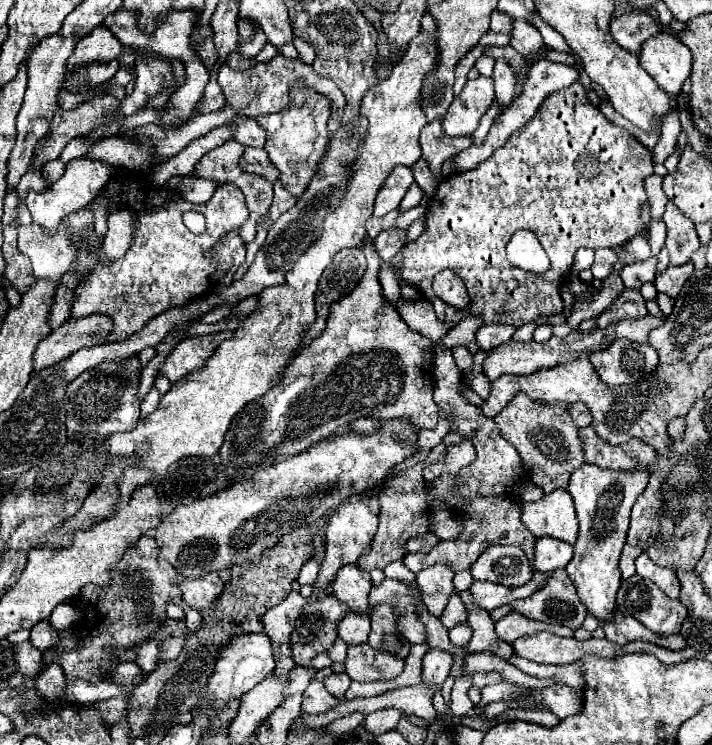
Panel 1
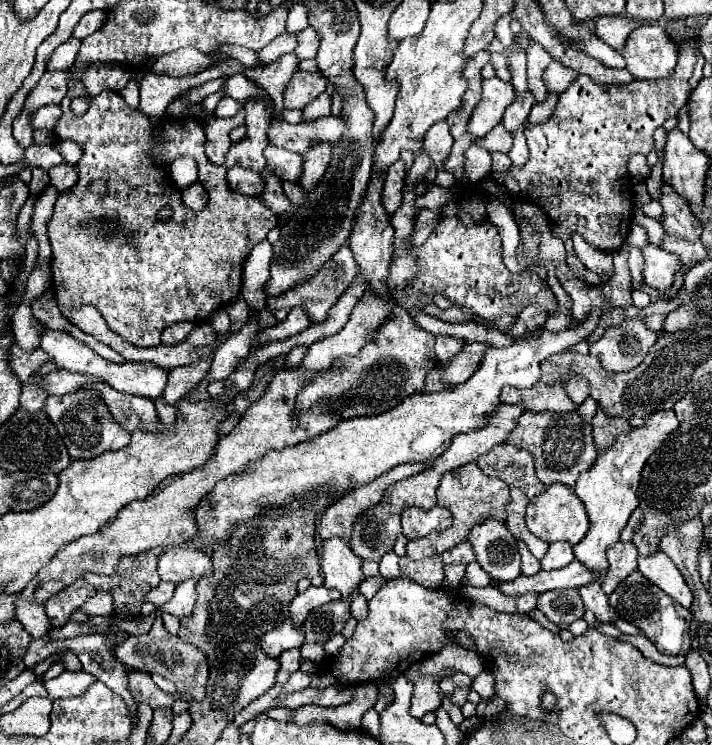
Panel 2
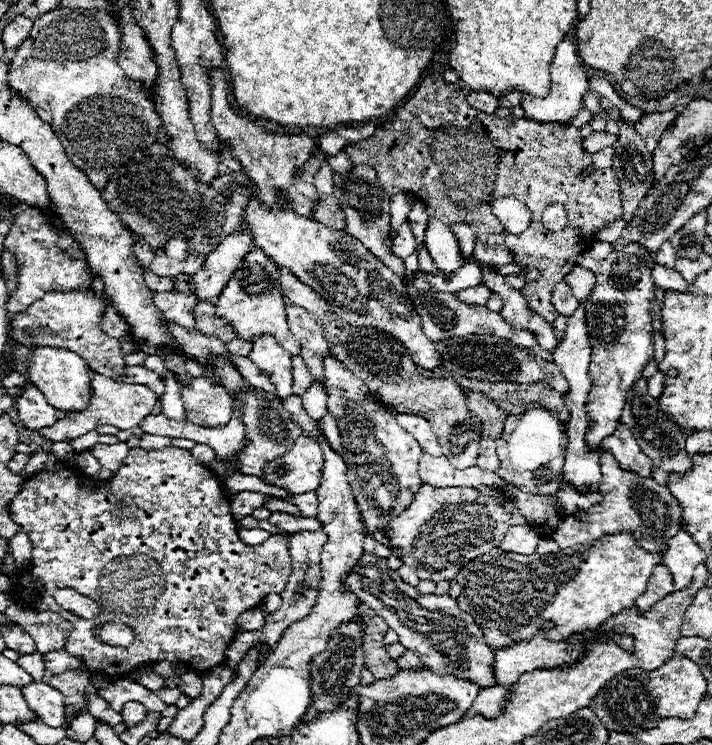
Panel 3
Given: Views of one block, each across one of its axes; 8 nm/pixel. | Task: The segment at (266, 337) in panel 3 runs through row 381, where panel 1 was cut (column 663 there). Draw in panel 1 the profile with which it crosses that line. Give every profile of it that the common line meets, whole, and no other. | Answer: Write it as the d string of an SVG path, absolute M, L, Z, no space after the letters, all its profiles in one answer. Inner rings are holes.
M688 262L684 266L668 266L664 272L658 272L654 278L654 286L658 292L664 292L672 298L678 296L680 288L684 286L684 282L688 280L688 276L692 274L694 264Z

